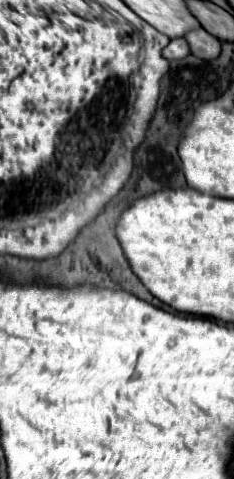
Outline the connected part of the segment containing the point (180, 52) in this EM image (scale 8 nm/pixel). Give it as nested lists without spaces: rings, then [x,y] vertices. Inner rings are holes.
[[[179,37],[179,39],[171,39],[169,45],[163,49],[163,57],[165,59],[183,59],[185,55],[189,55],[189,45]]]

